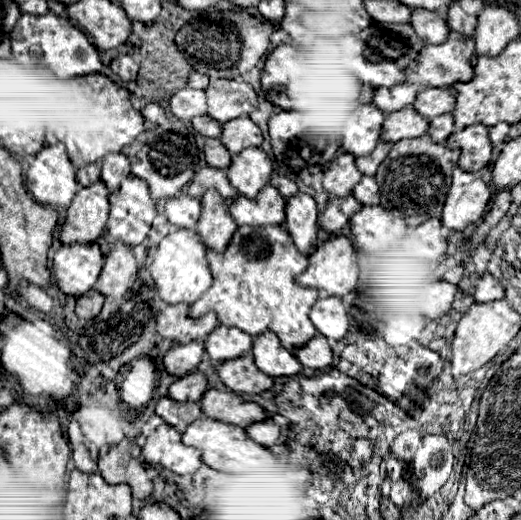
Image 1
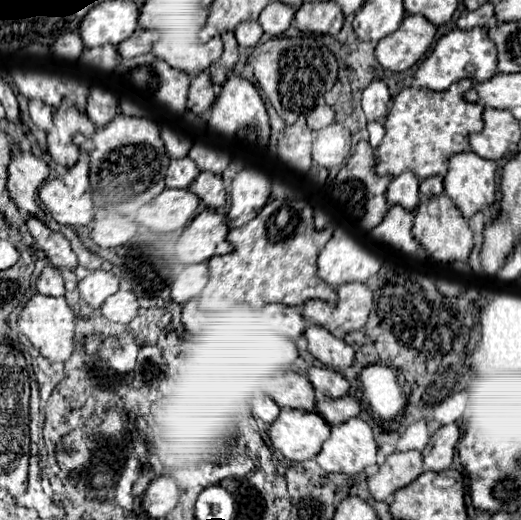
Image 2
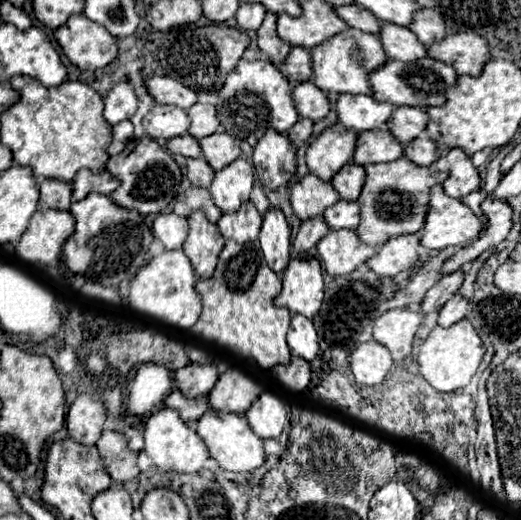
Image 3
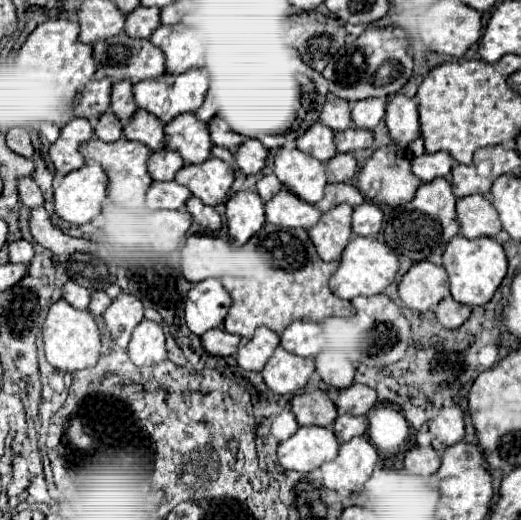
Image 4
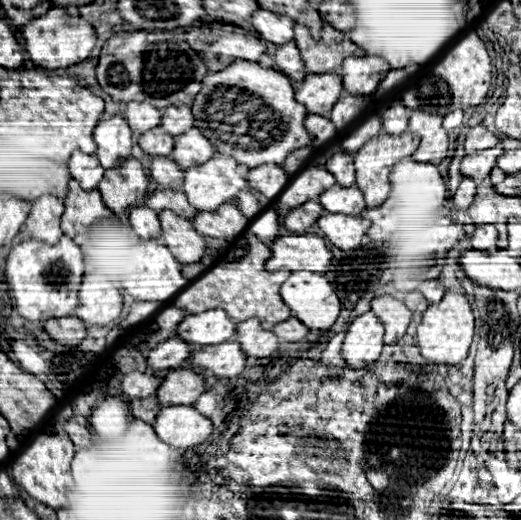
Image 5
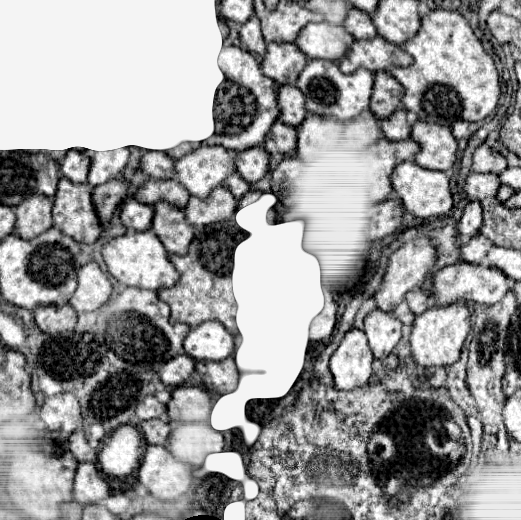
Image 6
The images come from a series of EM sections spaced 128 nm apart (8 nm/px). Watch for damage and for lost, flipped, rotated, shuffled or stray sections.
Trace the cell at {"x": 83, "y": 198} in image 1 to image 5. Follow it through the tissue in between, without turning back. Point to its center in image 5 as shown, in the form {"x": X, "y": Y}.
{"x": 46, "y": 218}

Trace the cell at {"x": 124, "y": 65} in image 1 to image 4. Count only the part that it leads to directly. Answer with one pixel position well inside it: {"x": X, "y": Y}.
{"x": 401, "y": 112}

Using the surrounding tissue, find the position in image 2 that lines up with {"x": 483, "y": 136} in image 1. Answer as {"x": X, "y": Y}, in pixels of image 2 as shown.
{"x": 50, "y": 122}

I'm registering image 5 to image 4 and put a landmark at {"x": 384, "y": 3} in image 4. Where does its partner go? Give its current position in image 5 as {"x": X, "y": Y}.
{"x": 137, "y": 10}

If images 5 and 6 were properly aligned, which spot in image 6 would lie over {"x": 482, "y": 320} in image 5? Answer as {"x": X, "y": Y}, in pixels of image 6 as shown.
{"x": 479, "y": 326}

